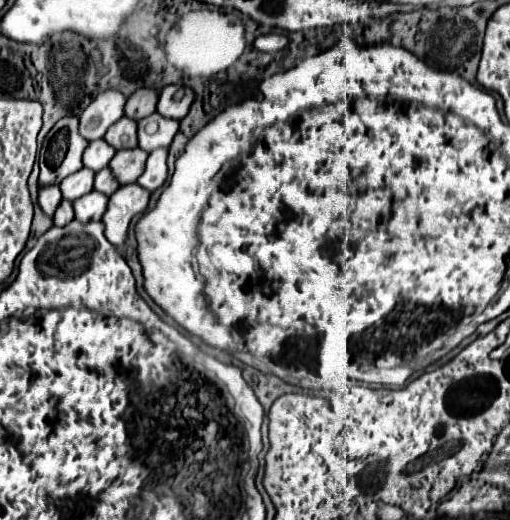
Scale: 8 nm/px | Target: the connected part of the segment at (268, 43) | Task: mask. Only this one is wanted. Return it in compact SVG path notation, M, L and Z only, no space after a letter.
M268 33L268 35L260 35L254 41L254 47L260 51L278 51L282 47L286 47L288 37L286 35L276 35L276 33Z

